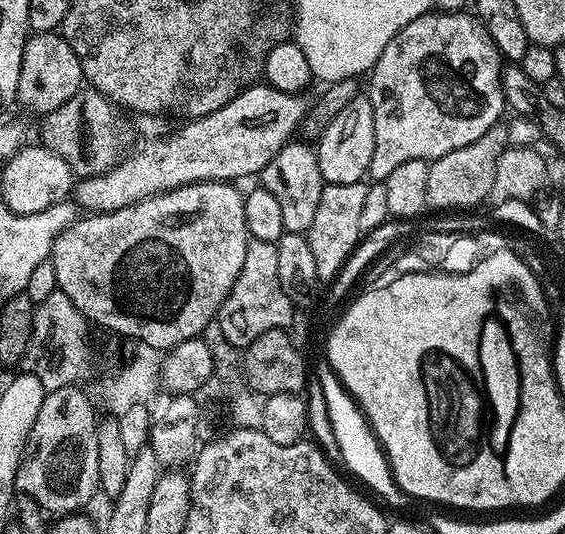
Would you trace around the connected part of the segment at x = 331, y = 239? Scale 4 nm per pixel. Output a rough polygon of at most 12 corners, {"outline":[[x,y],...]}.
{"outline":[[365,181],[323,187],[307,234],[318,282],[358,248]]}

